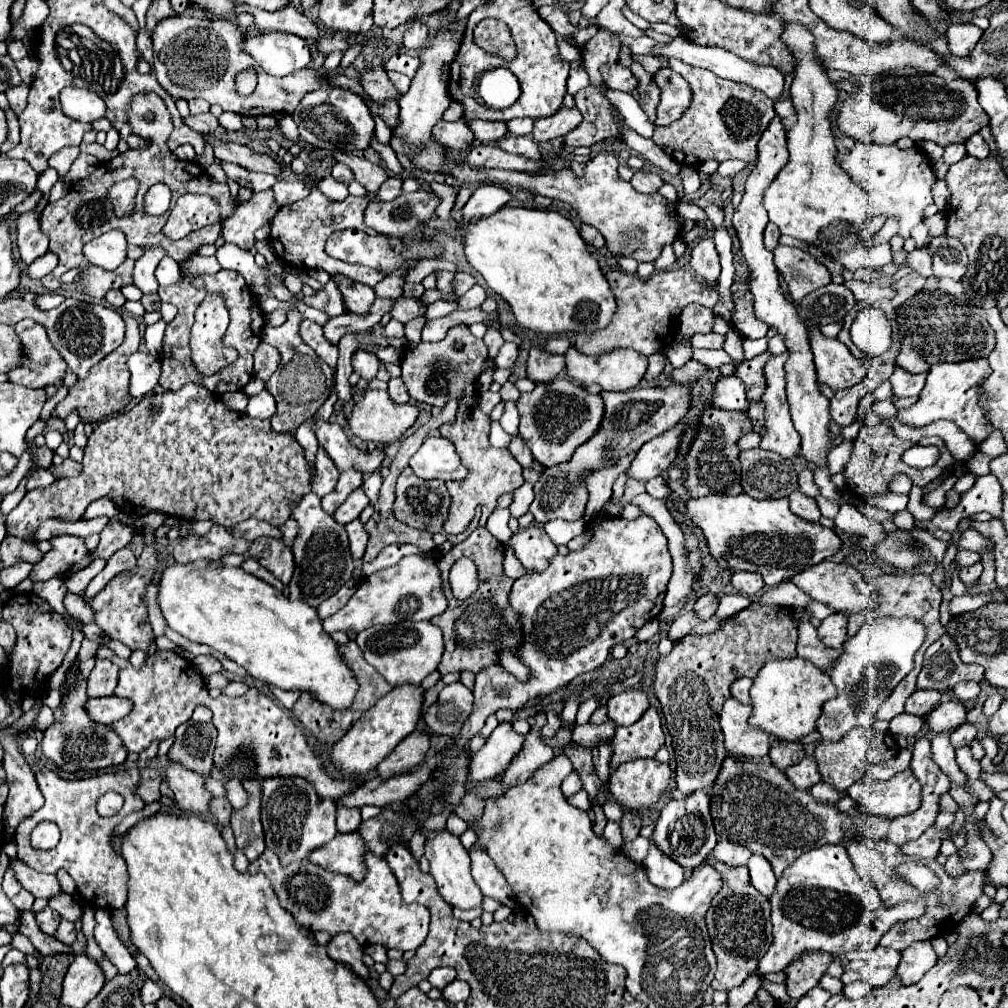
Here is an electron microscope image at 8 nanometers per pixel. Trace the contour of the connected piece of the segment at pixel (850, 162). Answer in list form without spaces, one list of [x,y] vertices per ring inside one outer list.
[[[855,142],[851,152],[843,158],[841,166],[869,194],[873,202],[873,214],[895,216],[899,220],[899,234],[907,232],[903,236],[909,236],[911,228],[925,220],[923,210],[933,202],[931,184],[937,178],[931,170],[931,160],[919,148],[899,150],[897,146],[877,146],[867,142]]]

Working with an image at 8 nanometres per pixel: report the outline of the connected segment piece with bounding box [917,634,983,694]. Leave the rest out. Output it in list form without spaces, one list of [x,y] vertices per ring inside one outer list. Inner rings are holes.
[[[943,634],[925,650],[923,668],[917,676],[917,688],[935,688],[941,694],[947,694],[959,682],[965,680],[979,682],[981,678],[983,668],[959,662],[955,642],[951,642],[951,638]]]

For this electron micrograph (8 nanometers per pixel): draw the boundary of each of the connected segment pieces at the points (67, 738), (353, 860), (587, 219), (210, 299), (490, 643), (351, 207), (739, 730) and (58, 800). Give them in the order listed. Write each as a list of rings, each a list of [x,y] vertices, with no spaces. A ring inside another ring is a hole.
[[[79,678],[79,686],[71,692],[65,704],[65,716],[61,722],[53,724],[43,732],[43,754],[53,760],[61,770],[75,772],[75,770],[99,770],[109,766],[119,766],[127,758],[127,750],[121,742],[121,738],[109,730],[109,726],[95,724],[87,718],[83,704],[87,702],[85,694],[85,680]]]
[[[359,832],[337,834],[327,846],[313,850],[309,862],[329,872],[339,872],[355,880],[361,880],[367,874],[367,864],[365,864],[367,852],[369,852],[367,844],[363,842],[363,836]]]
[[[431,140],[431,150],[423,154],[423,158],[415,158],[415,166],[427,172],[439,172],[447,170],[453,178],[461,182],[489,182],[505,188],[519,188],[531,194],[541,194],[549,198],[563,200],[571,204],[579,218],[585,224],[595,226],[607,240],[607,248],[613,254],[625,254],[633,256],[637,262],[653,262],[659,258],[661,248],[665,244],[673,244],[675,236],[679,236],[679,230],[675,222],[667,214],[667,200],[661,194],[641,194],[637,192],[631,182],[625,182],[617,174],[617,156],[615,154],[597,154],[591,158],[589,164],[585,164],[585,176],[577,178],[571,168],[563,168],[553,174],[525,174],[515,170],[475,170],[469,166],[463,166],[461,162],[455,162],[453,158],[445,156],[445,148],[441,148],[437,142]]]
[[[209,294],[195,312],[191,330],[193,362],[201,374],[213,374],[238,357],[236,350],[221,346],[221,336],[229,326],[229,310],[221,294]]]
[[[477,528],[467,540],[453,546],[447,554],[443,554],[437,560],[437,566],[441,570],[441,580],[443,580],[443,592],[445,592],[445,598],[449,600],[447,610],[431,620],[435,626],[439,626],[443,630],[443,638],[445,638],[445,652],[443,652],[443,660],[439,664],[441,674],[463,672],[463,670],[479,672],[483,666],[499,662],[497,652],[501,648],[509,648],[515,654],[517,646],[521,644],[519,618],[507,602],[507,594],[513,586],[513,578],[505,576],[505,572],[503,572],[503,554],[505,554],[503,544],[495,536],[491,536],[487,528]],[[461,556],[471,558],[479,568],[479,588],[467,600],[457,600],[451,594],[449,582],[447,582],[449,568]]]
[[[317,188],[311,190],[311,194],[305,200],[299,200],[295,204],[287,204],[281,206],[279,214],[273,218],[271,224],[271,246],[277,252],[277,258],[289,266],[295,266],[299,270],[311,270],[311,268],[323,268],[327,270],[331,276],[333,274],[343,274],[355,282],[367,284],[367,286],[375,286],[379,280],[385,278],[385,272],[369,268],[369,266],[359,266],[359,264],[349,264],[337,258],[327,256],[325,252],[325,242],[327,238],[345,228],[357,228],[363,230],[370,236],[379,236],[379,232],[369,228],[365,224],[365,208],[369,206],[369,198],[367,196],[348,196],[341,202],[329,202],[325,194],[321,194]]]
[[[729,698],[721,710],[721,728],[725,736],[725,748],[733,756],[763,758],[769,752],[769,734],[749,724],[751,706]]]
[[[127,768],[127,770],[117,770],[109,774],[99,774],[93,778],[83,778],[83,780],[65,780],[53,770],[41,770],[35,774],[39,790],[43,792],[45,804],[33,812],[31,816],[23,818],[19,826],[15,828],[15,844],[17,844],[17,858],[23,860],[27,866],[31,866],[37,872],[45,874],[55,874],[59,868],[67,870],[71,878],[77,884],[79,894],[83,900],[93,906],[93,908],[103,908],[103,910],[117,910],[127,904],[127,864],[115,848],[111,846],[113,840],[113,830],[115,826],[129,814],[139,812],[145,808],[145,802],[135,794],[135,782],[139,780],[139,770],[137,768]],[[107,792],[117,792],[125,798],[123,808],[111,816],[103,818],[97,812],[97,800],[107,794]],[[41,820],[53,820],[61,828],[61,840],[53,850],[37,850],[31,846],[31,832]]]

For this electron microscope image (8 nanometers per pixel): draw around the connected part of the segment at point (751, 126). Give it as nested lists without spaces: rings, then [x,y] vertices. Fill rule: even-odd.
[[[671,60],[669,66],[689,82],[693,98],[689,108],[677,122],[669,126],[655,126],[655,144],[659,144],[659,148],[665,154],[675,158],[675,162],[685,162],[689,166],[699,166],[705,160],[725,162],[735,158],[747,164],[755,162],[759,156],[759,138],[763,136],[763,130],[767,130],[771,118],[775,116],[771,98],[767,98],[763,92],[751,86],[719,78],[709,70],[687,66],[679,60]]]

